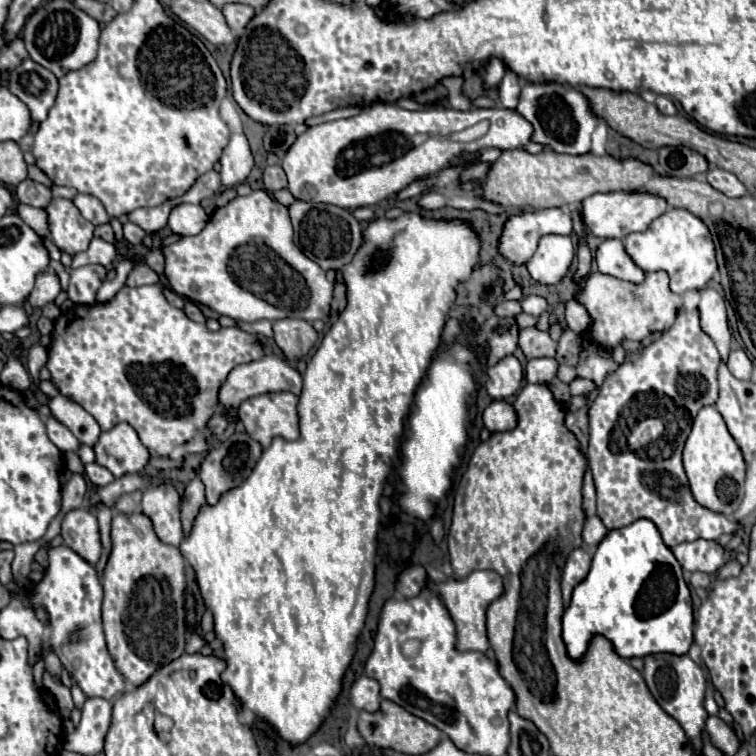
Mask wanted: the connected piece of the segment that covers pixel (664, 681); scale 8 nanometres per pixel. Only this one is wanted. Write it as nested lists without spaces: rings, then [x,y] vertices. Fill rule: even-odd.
[[[646,655],[642,675],[656,703],[686,731],[688,739],[694,745],[694,755],[702,755],[702,733],[708,719],[708,713],[704,709],[706,675],[702,667],[696,665],[688,655]]]

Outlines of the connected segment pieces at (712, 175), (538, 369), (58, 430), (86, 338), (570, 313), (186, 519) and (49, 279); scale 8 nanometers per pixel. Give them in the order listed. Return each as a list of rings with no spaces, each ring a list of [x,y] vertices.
[[[708,169],[706,171],[706,181],[714,189],[722,191],[728,197],[742,197],[742,195],[746,195],[746,187],[738,181],[738,177],[728,173],[728,171],[724,171],[724,169]]]
[[[555,358],[530,359],[526,365],[526,381],[547,385],[556,377],[558,363]]]
[[[48,417],[46,421],[46,429],[48,429],[48,437],[50,441],[62,451],[62,453],[70,453],[70,451],[78,451],[80,441],[62,425],[58,423],[54,417]]]
[[[144,285],[144,287],[122,287],[114,295],[112,301],[96,303],[96,305],[74,305],[66,313],[62,313],[54,323],[52,343],[48,347],[48,363],[46,363],[46,367],[52,373],[52,383],[58,387],[58,391],[62,395],[66,395],[68,399],[76,401],[80,407],[84,407],[98,421],[102,431],[112,429],[116,423],[128,423],[130,427],[136,429],[142,445],[148,451],[154,451],[158,455],[168,455],[172,449],[176,449],[176,447],[184,445],[188,439],[192,439],[194,433],[202,433],[206,429],[208,419],[218,409],[218,385],[222,385],[222,381],[226,379],[226,373],[230,373],[230,369],[234,369],[240,363],[250,363],[254,359],[262,359],[266,353],[268,353],[268,347],[262,343],[260,335],[250,335],[250,333],[246,333],[246,331],[242,331],[238,327],[220,327],[218,331],[210,331],[206,325],[188,319],[182,309],[172,307],[166,301],[166,297],[162,295],[160,285]]]
[[[568,301],[565,306],[565,319],[567,327],[578,334],[586,332],[586,328],[590,326],[590,317],[586,315],[586,309],[582,309],[582,305],[578,305],[578,301]]]
[[[196,477],[192,479],[186,489],[184,489],[184,497],[182,497],[182,509],[180,509],[180,519],[182,519],[182,533],[184,539],[190,535],[192,531],[192,523],[200,511],[200,507],[204,505],[204,489],[202,489],[202,481]]]
[[[40,273],[36,277],[36,285],[32,289],[32,293],[28,295],[28,303],[32,307],[44,307],[48,303],[52,303],[56,299],[56,295],[60,293],[60,279],[56,273]]]

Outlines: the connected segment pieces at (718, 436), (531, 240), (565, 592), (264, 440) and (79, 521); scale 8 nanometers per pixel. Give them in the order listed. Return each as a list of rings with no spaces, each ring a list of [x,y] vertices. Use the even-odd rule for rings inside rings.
[[[706,405],[698,411],[692,431],[686,439],[682,457],[684,457],[684,469],[690,479],[690,487],[694,493],[694,499],[724,515],[732,515],[744,497],[744,457],[736,443],[736,439],[730,435],[724,417],[718,413],[714,405]]]
[[[564,209],[524,211],[508,217],[498,239],[498,253],[514,265],[524,265],[536,251],[538,239],[548,233],[572,233],[572,219]]]
[[[574,549],[568,555],[564,571],[562,571],[562,583],[560,583],[562,585],[562,597],[564,597],[566,605],[570,603],[574,587],[588,575],[590,561],[592,561],[592,557],[584,549]]]
[[[278,391],[278,393],[264,393],[246,399],[238,407],[238,419],[244,423],[246,433],[266,449],[274,437],[284,437],[284,439],[294,439],[299,437],[299,417],[296,407],[298,407],[299,397],[288,391]]]
[[[74,509],[70,511],[62,521],[62,533],[64,545],[68,545],[72,551],[76,551],[84,561],[94,565],[100,559],[100,531],[94,511],[90,509]]]

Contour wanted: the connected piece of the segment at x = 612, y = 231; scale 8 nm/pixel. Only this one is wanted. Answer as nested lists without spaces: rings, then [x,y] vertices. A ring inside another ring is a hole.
[[[612,191],[612,193],[594,193],[590,197],[586,197],[580,203],[580,213],[582,213],[582,221],[588,229],[590,235],[600,237],[600,239],[624,239],[628,233],[634,231],[646,231],[648,225],[660,217],[662,213],[666,213],[668,205],[666,201],[662,201],[662,197],[658,195],[650,195],[650,193],[626,193],[626,191]]]

